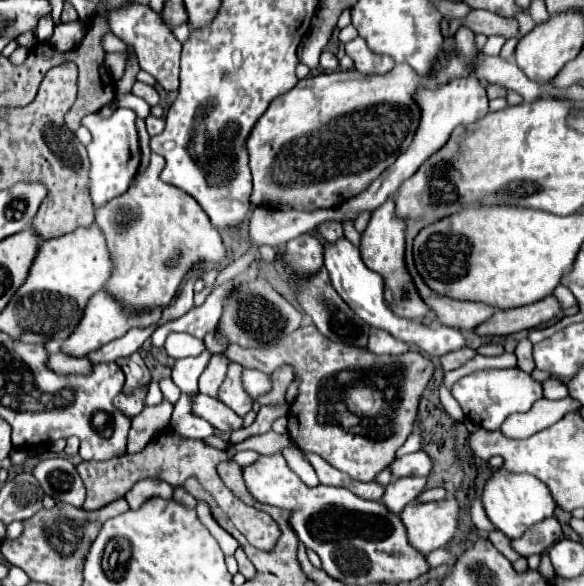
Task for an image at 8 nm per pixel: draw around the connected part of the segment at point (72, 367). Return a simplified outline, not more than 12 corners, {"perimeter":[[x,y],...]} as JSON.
{"perimeter":[[50,356],[50,368],[58,374],[90,372],[92,362],[86,358]]}

